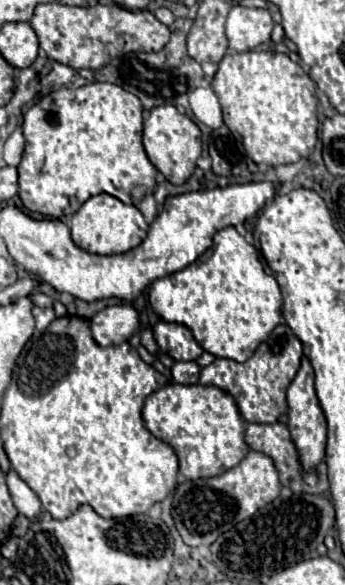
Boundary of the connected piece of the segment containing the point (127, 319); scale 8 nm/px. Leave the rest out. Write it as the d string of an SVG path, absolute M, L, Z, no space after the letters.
M120 304L120 306L110 306L98 312L90 320L92 336L100 346L112 346L112 344L122 344L132 338L134 332L140 330L140 320L138 312L132 306Z

